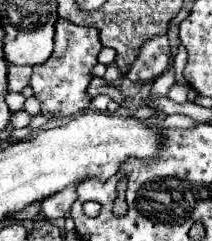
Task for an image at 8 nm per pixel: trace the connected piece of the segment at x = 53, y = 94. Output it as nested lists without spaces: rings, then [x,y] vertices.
[[[68,20],[56,22],[56,36],[54,36],[54,52],[52,56],[34,68],[30,86],[34,88],[34,96],[42,102],[42,114],[50,114],[52,118],[72,118],[84,108],[88,108],[90,96],[86,88],[90,84],[90,70],[96,66],[96,56],[102,50],[100,38],[96,36],[96,28],[92,26],[78,26]]]

